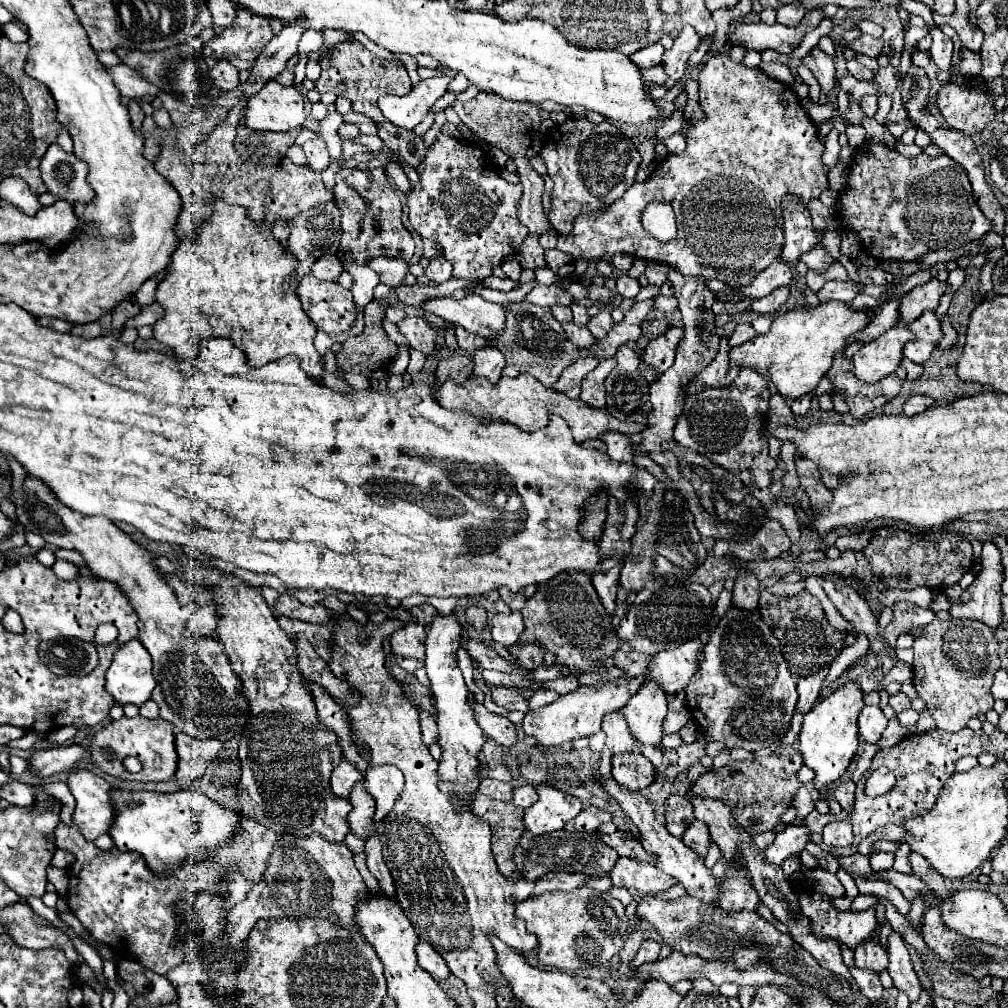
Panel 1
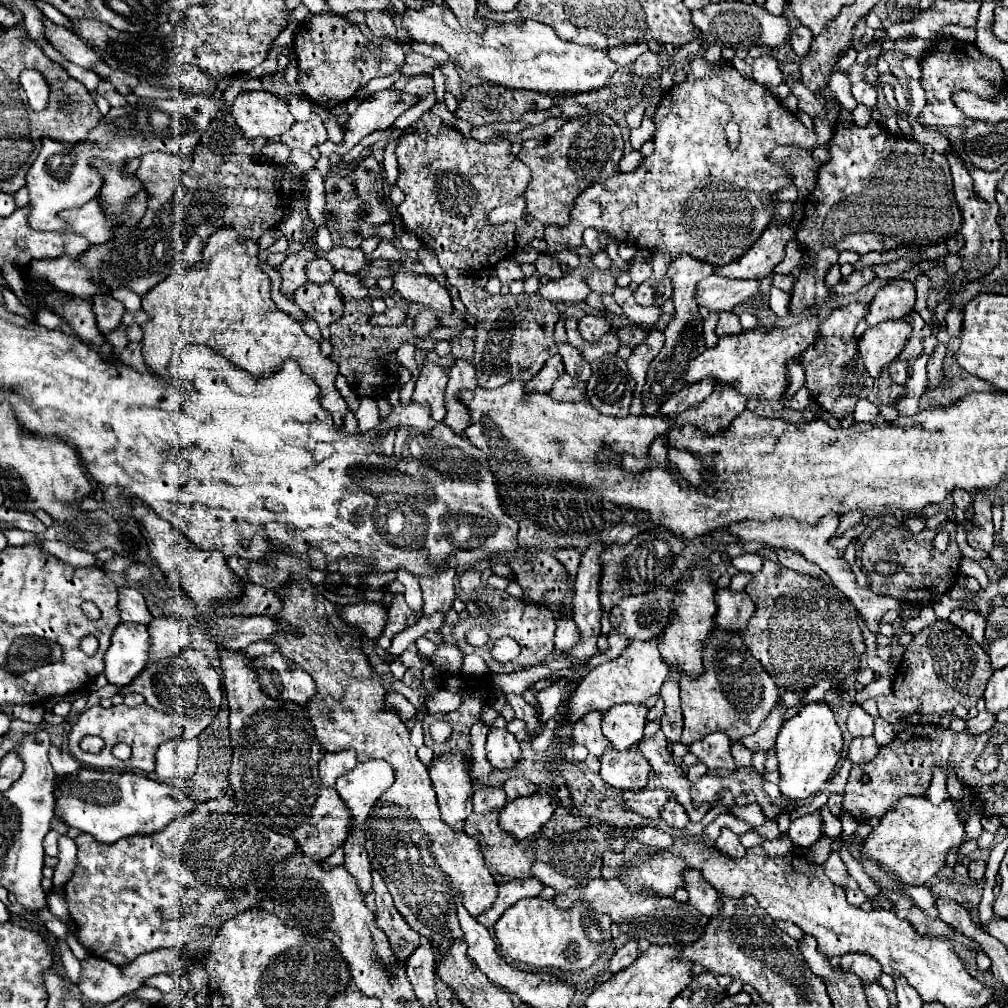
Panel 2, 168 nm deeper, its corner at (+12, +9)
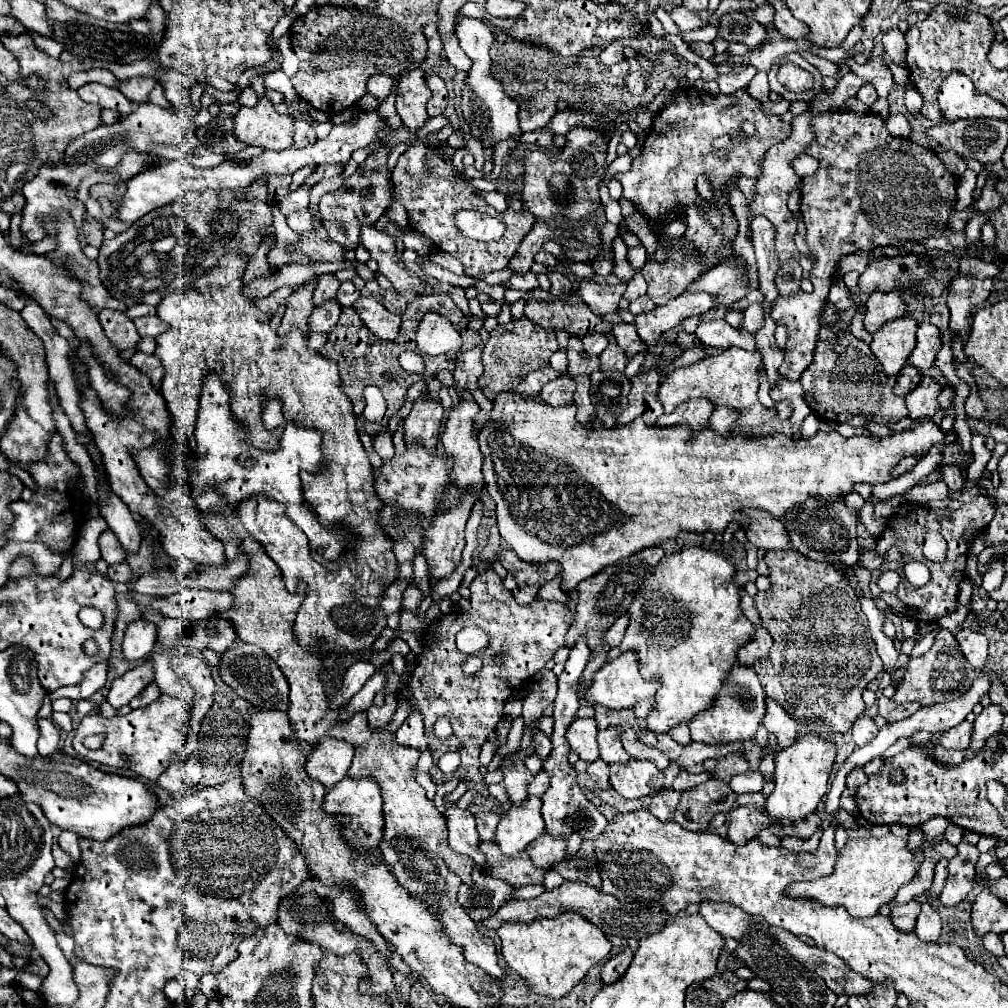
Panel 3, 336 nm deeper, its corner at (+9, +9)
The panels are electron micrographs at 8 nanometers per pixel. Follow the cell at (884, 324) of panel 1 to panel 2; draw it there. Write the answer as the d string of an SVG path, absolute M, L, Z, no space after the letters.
M850 303L846 307L834 309L830 317L824 323L820 323L818 341L802 353L802 367L806 369L806 389L810 391L818 407L832 413L838 419L852 415L858 399L868 399L874 405L894 405L906 393L906 389L900 385L878 383L880 379L872 379L866 373L862 359L858 357L854 327L860 319L864 319L866 309L868 305L864 303Z

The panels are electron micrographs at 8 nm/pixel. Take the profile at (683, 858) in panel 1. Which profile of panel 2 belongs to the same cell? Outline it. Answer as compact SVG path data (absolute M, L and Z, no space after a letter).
M688 873L688 877L684 877L684 881L688 881L686 891L690 895L688 903L700 911L704 917L714 919L716 915L720 915L720 897L718 893L706 885L704 877L700 877L700 873Z

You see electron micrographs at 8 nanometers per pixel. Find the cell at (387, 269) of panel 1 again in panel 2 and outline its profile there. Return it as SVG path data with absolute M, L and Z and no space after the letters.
M332 247L330 251L316 249L316 255L330 261L336 271L344 273L358 273L362 265L368 265L362 249L348 249L348 247Z

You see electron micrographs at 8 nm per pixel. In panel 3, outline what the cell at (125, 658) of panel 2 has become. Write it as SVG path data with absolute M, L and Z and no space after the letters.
M137 619L127 625L123 637L123 655L129 661L139 661L149 655L155 647L157 639L157 625L147 619Z

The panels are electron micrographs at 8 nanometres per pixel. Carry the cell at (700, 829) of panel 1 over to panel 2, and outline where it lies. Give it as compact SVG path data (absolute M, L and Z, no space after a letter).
M670 793L668 795L670 799L666 801L666 805L662 807L662 811L660 811L660 815L662 815L662 819L670 825L670 827L674 827L674 829L684 829L686 825L688 825L688 815L686 815L686 811L684 811L684 807L674 799L674 795Z

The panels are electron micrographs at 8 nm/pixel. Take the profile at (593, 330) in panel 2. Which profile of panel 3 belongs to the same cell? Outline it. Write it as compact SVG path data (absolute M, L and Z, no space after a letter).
M589 333L583 337L583 347L589 355L601 355L603 349L607 347L609 339L605 333Z

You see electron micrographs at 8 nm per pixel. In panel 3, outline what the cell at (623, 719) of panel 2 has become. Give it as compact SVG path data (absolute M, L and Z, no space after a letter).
M607 727L607 729L599 731L597 741L599 741L601 759L605 763L627 763L631 759L631 755L621 745L621 733L619 733L619 729Z

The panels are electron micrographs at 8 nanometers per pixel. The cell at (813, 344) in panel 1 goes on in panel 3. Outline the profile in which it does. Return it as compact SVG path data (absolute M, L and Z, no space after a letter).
M729 347L721 355L705 357L693 365L677 367L673 373L667 375L667 379L659 387L659 401L665 407L665 413L671 413L679 403L685 403L687 399L709 399L713 405L727 405L741 409L741 419L745 427L757 427L777 415L777 409L767 409L757 399L759 379L763 371L761 353L757 351L745 351L741 347Z

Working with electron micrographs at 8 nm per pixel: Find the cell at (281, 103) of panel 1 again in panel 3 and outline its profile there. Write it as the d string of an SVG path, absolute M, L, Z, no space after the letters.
M261 97L255 107L241 107L235 115L235 137L247 145L261 145L265 149L287 149L293 145L293 115L281 115L275 111L273 103L267 97Z

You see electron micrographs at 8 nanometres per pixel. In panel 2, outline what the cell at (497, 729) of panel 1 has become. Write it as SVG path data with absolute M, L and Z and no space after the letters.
M492 729L486 741L486 757L494 765L494 769L512 769L522 759L522 751L514 735L506 729Z

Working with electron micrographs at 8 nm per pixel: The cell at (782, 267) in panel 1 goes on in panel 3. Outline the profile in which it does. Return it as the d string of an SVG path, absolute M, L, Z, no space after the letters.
M685 291L683 295L671 299L663 307L657 307L655 311L649 311L645 315L635 315L635 327L641 341L645 341L647 345L657 343L665 331L673 329L683 319L701 315L713 307L715 307L715 297L711 297L709 293Z

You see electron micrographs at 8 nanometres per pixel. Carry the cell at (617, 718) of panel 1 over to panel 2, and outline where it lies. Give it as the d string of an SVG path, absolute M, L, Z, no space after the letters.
M592 711L572 725L572 741L584 745L594 757L600 757L608 749L608 741L604 741L604 735L600 731L600 721L602 713Z

